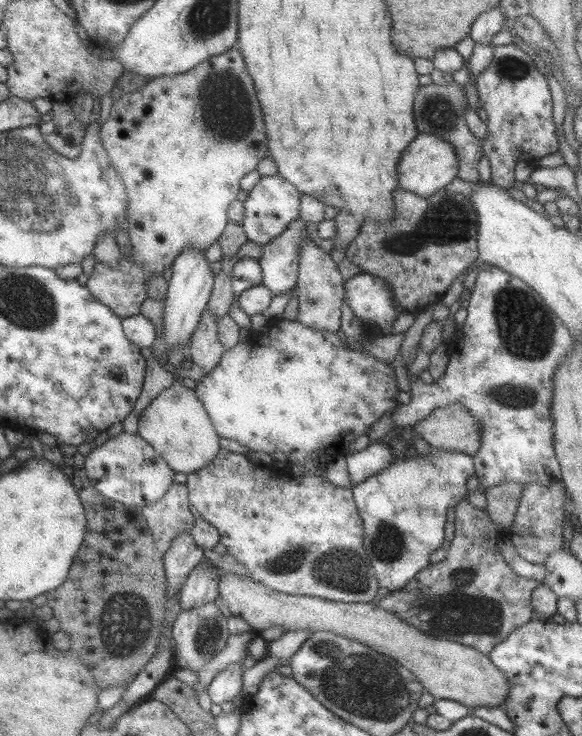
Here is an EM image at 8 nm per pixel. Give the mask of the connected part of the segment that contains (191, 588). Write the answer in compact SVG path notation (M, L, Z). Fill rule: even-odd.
M201 561L192 568L181 585L179 607L181 610L199 607L203 603L213 601L217 596L217 575Z

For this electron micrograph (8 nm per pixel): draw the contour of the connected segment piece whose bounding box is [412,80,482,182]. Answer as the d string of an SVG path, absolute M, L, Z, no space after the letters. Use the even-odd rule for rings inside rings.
M451 80L451 84L439 86L430 83L429 85L419 86L415 90L413 98L413 121L418 133L427 133L439 139L443 139L455 149L457 157L456 176L465 182L475 182L477 176L477 162L482 156L481 141L473 136L469 130L465 116L465 92L461 85Z

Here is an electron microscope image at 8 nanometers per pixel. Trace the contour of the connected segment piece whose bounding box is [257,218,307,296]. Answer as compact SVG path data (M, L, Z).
M297 218L282 234L262 245L258 264L262 273L262 285L272 294L285 294L297 280L298 251L306 237L303 222Z

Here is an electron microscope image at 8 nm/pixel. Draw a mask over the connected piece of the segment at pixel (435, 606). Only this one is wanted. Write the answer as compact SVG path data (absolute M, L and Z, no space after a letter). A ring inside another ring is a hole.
M463 498L455 504L454 513L453 538L441 563L435 568L421 569L401 589L389 591L375 603L379 608L393 612L405 624L415 626L429 636L470 646L487 655L487 652L491 652L491 648L499 644L514 628L531 620L533 610L530 596L540 582L515 574L503 560L497 548L497 538L502 532L493 525L485 510L473 507L467 498Z

